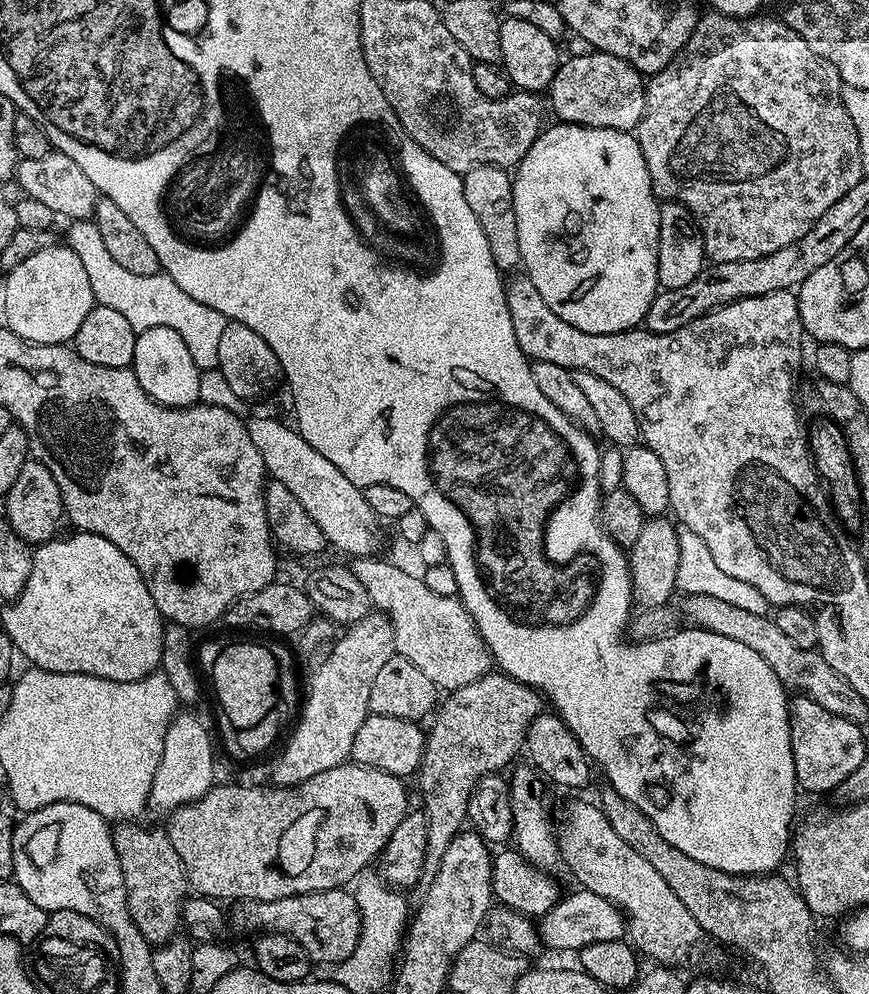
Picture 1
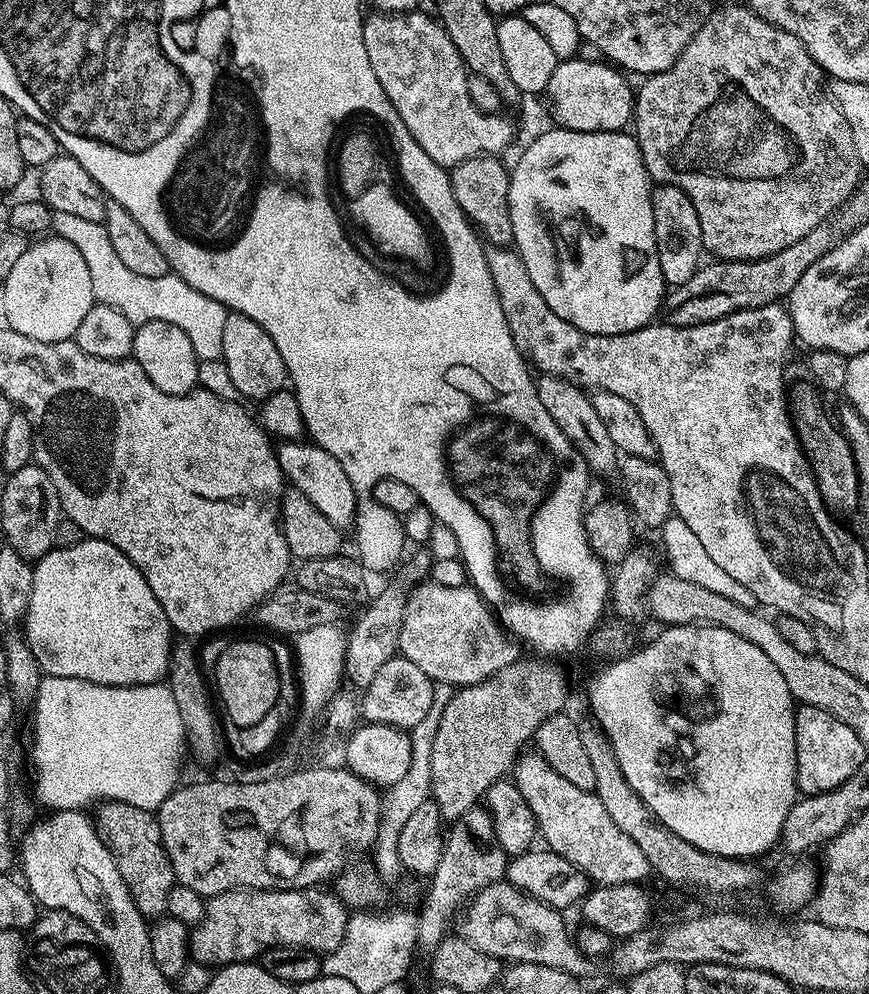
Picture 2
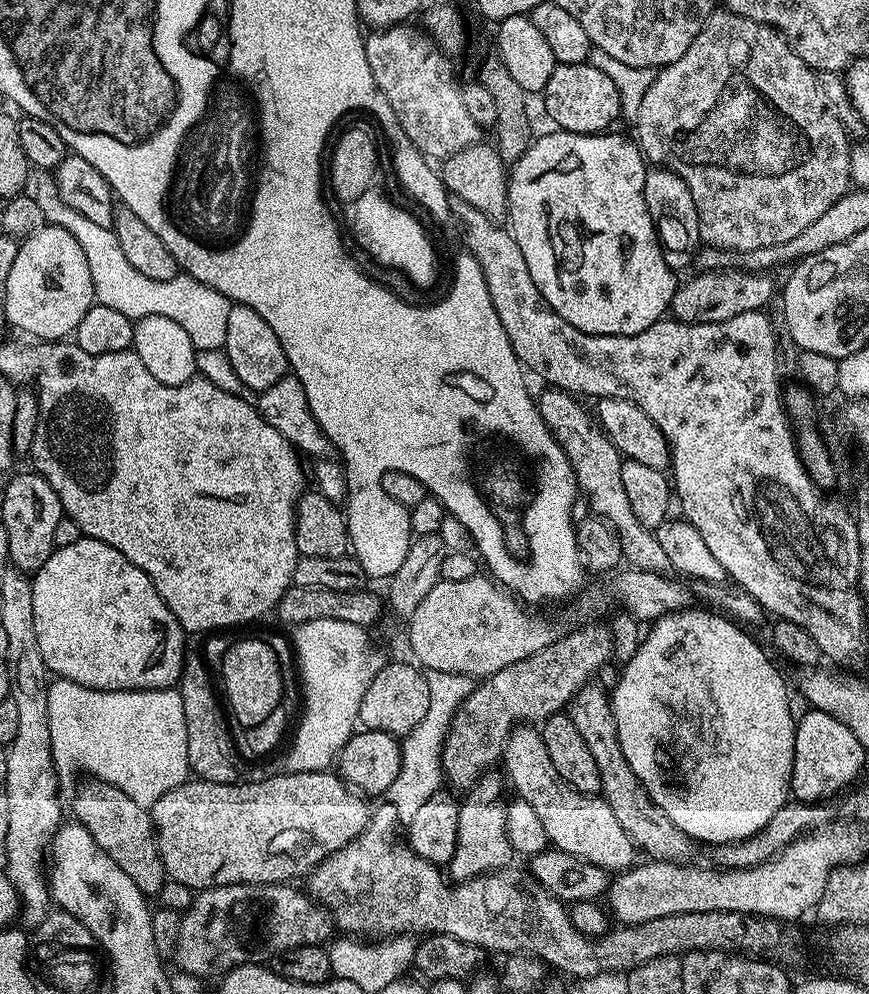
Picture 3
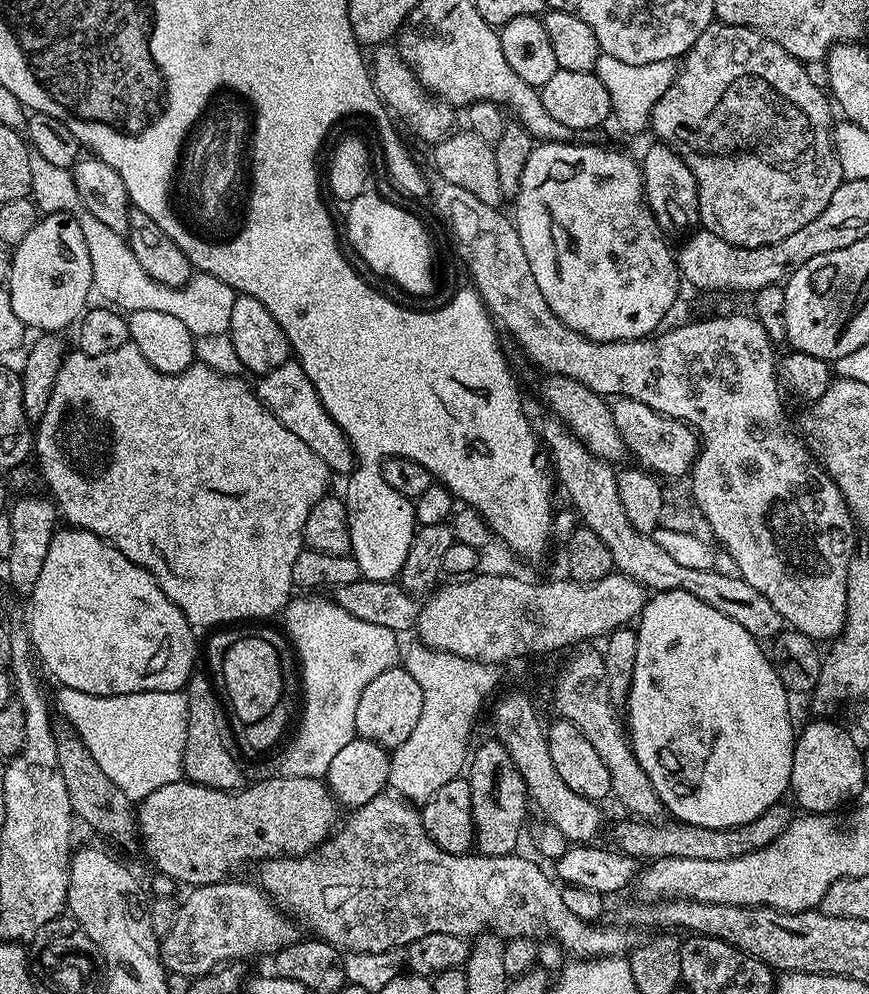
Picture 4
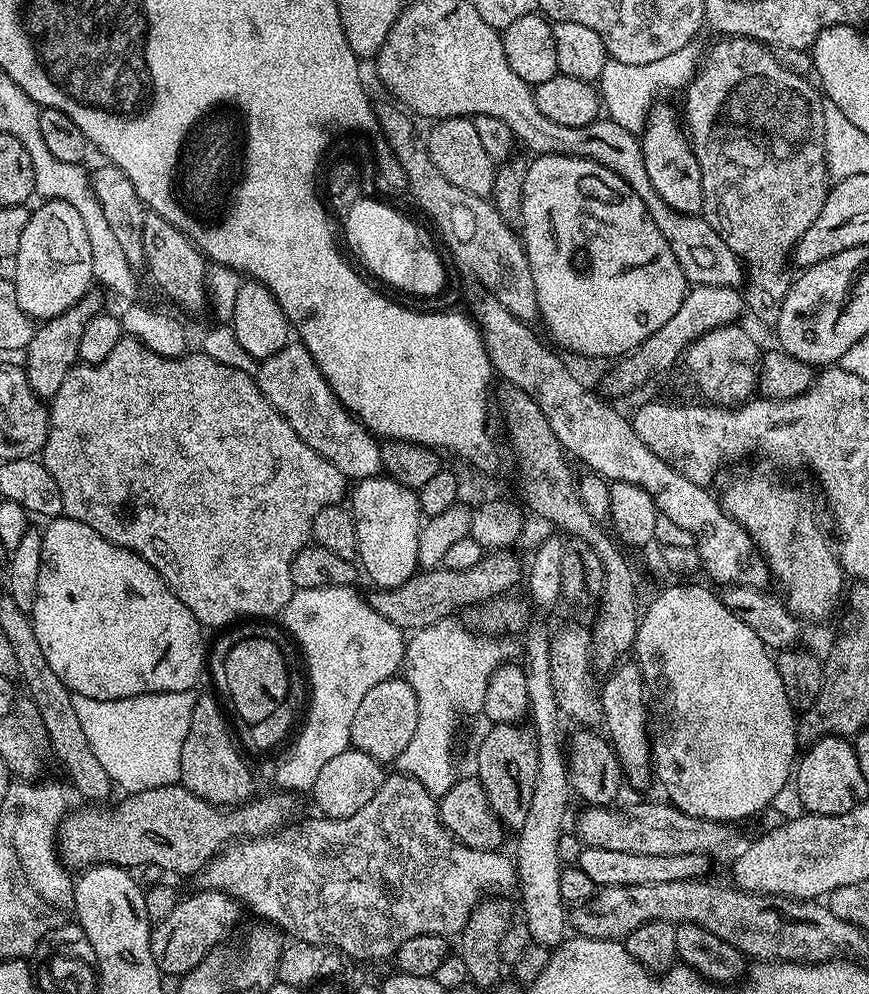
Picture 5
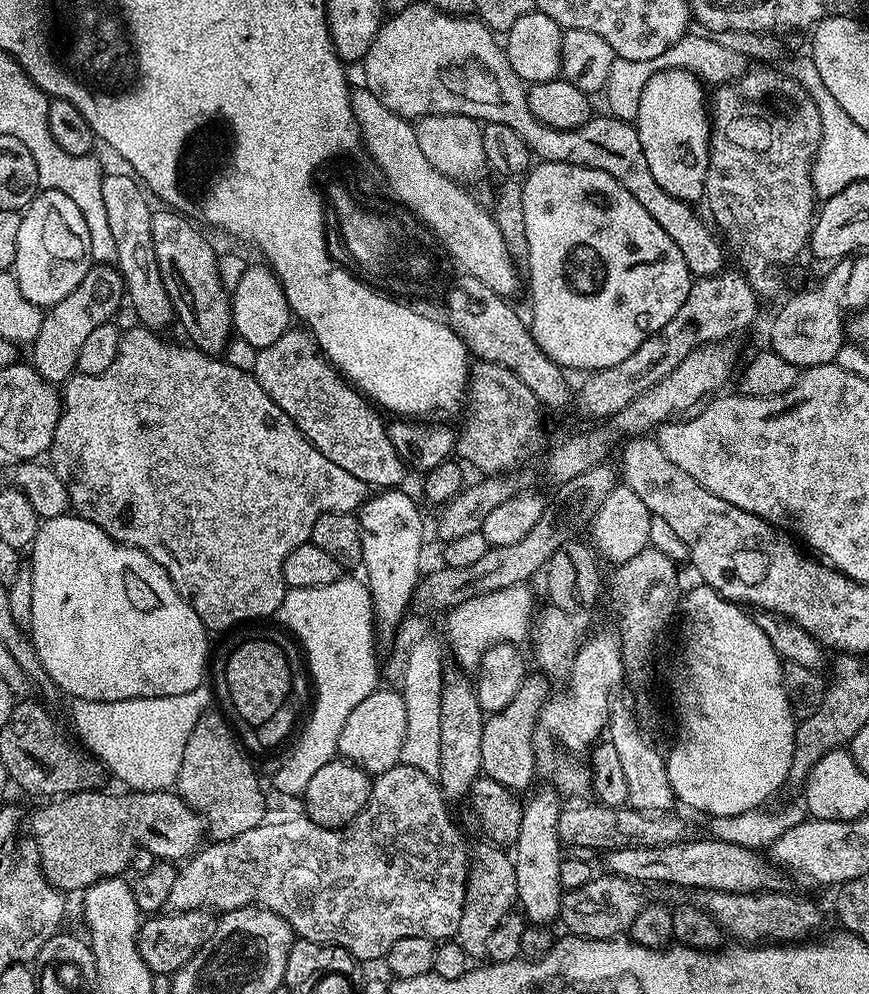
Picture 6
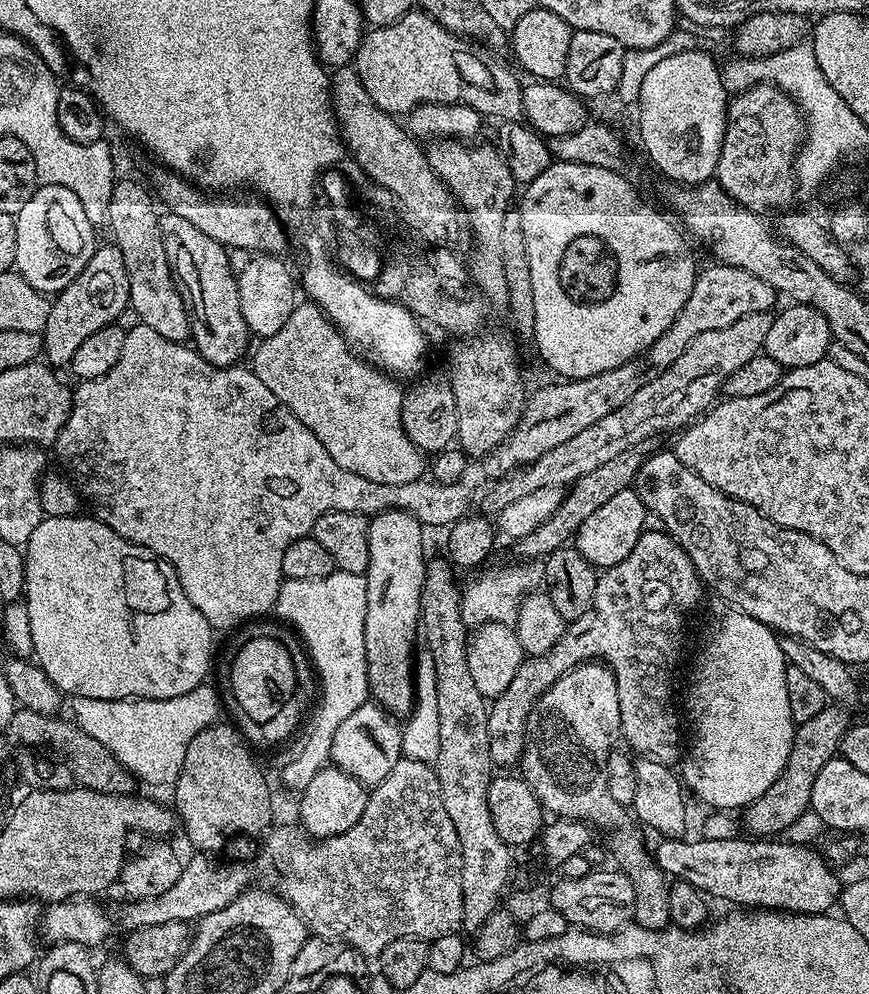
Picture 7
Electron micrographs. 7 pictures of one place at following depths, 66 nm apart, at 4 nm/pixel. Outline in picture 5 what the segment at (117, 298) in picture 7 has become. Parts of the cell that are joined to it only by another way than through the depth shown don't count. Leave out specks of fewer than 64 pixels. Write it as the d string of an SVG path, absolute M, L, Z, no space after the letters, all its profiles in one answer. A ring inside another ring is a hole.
M95 294L86 295L74 307L60 312L52 320L43 321L33 331L26 349L28 357L22 360L22 367L28 373L30 390L34 390L34 394L40 400L51 402L54 394L58 394L59 388L62 387L66 374L70 374L70 370L76 367L80 360L78 342L82 342L82 330L92 318L98 315L101 308L100 300Z

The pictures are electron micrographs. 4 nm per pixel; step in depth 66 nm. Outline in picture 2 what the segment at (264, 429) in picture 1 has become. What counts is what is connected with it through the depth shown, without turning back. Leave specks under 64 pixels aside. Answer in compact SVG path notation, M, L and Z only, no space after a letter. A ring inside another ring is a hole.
M289 440L276 448L276 457L291 487L306 494L306 498L310 498L310 502L314 502L314 506L318 506L318 510L322 510L322 514L326 514L326 518L334 522L334 526L341 530L353 527L358 493L354 490L350 478L346 478L346 470L342 470L342 465L339 464L338 458L334 458L334 454L322 450L311 442Z

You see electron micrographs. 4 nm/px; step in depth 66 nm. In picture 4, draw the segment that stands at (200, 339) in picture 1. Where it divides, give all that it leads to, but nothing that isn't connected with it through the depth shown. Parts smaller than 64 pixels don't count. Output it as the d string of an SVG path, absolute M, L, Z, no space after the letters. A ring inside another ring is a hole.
M33 154L30 158L30 170L32 171L31 199L36 201L37 209L44 214L49 212L74 214L74 219L82 230L82 238L86 238L95 295L100 295L105 305L124 314L136 310L156 310L160 315L170 314L171 317L178 318L194 337L222 335L229 331L230 314L233 313L238 293L230 286L226 286L226 282L205 272L189 275L188 282L183 288L171 288L154 282L154 278L150 278L150 274L146 274L146 270L138 266L138 258L134 258L127 239L121 233L110 230L110 226L102 226L102 222L98 222L94 214L84 209L69 169L50 166L46 158Z

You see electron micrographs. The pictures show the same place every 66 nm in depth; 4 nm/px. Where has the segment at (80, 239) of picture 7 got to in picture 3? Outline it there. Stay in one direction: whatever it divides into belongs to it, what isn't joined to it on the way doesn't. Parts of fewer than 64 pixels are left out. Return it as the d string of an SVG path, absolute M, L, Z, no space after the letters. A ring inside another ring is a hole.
M53 224L19 241L14 266L10 266L2 292L5 318L18 331L29 332L29 337L40 342L60 342L67 332L75 333L78 322L94 303L90 266L86 266L82 246L68 230Z

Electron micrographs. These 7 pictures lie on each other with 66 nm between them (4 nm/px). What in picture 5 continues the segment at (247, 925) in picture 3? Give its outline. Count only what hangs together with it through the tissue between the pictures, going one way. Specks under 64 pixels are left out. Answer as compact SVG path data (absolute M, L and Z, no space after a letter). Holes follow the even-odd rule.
M196 892L194 896L188 896L185 900L183 897L177 902L167 918L155 921L150 938L150 954L154 954L154 962L161 972L185 976L206 958L212 948L237 931L236 923L240 920L242 908L235 898L224 892Z

